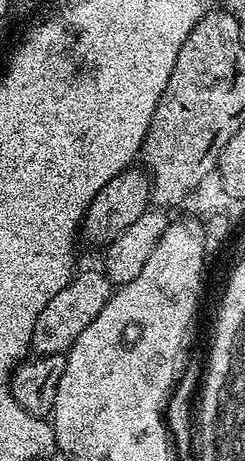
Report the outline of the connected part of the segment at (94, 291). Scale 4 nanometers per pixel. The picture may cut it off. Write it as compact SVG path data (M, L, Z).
M103 271L82 272L73 275L72 281L62 290L58 290L54 298L50 298L46 310L38 314L38 322L34 324L32 335L33 353L46 356L67 353L74 346L74 342L78 342L78 334L82 334L82 330L86 330L86 326L90 326L90 322L98 318L102 306L106 306L106 302L112 297L114 285Z

